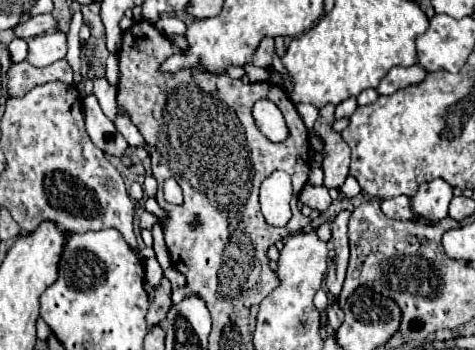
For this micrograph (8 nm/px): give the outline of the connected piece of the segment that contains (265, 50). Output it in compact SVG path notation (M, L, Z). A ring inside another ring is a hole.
M265 38L255 56L253 56L253 66L259 66L259 68L269 68L271 66L271 60L273 60L273 54L275 54L275 42L273 38Z

